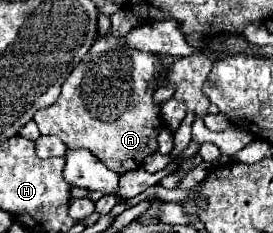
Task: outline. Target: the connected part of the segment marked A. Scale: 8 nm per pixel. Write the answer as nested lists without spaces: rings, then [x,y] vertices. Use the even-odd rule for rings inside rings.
[[[107,31],[103,37],[95,41],[91,51],[81,59],[81,63],[73,69],[73,73],[65,79],[63,91],[59,99],[39,109],[33,117],[37,121],[41,135],[55,135],[67,143],[69,149],[89,149],[97,159],[105,163],[107,169],[117,175],[125,175],[143,165],[143,159],[157,151],[157,135],[161,133],[161,105],[155,103],[153,93],[163,81],[163,63],[157,55],[137,51],[125,43],[123,37],[115,37]]]

